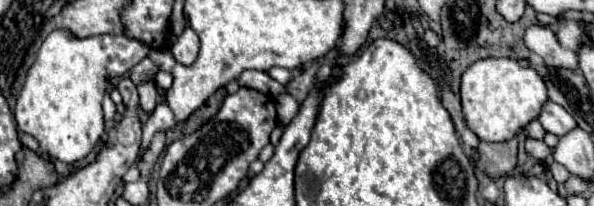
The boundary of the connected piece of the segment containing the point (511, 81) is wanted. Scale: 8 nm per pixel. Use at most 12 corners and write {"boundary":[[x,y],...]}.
{"boundary":[[484,58],[460,98],[480,140],[506,142],[548,102],[526,62]]}

